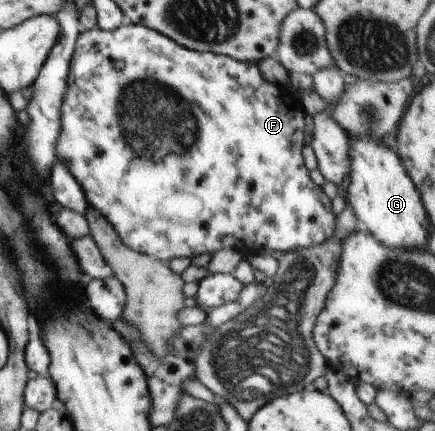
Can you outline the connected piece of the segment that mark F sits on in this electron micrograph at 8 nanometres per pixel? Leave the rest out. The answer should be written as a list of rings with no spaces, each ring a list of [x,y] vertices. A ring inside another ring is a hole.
[[[127,21],[112,31],[100,30],[98,27],[92,28],[92,30],[82,29],[75,43],[67,82],[68,88],[64,96],[64,104],[62,104],[61,132],[58,136],[58,144],[56,144],[58,159],[70,168],[72,176],[82,188],[87,203],[92,204],[114,226],[122,243],[130,246],[135,252],[152,256],[166,264],[174,258],[192,259],[205,252],[214,255],[224,248],[234,248],[246,258],[258,249],[286,253],[299,247],[316,246],[330,240],[330,236],[334,234],[337,216],[332,211],[332,199],[328,198],[321,188],[314,184],[309,176],[310,170],[306,169],[303,160],[305,107],[301,99],[298,100],[287,87],[270,84],[264,80],[256,63],[241,62],[212,52],[189,50],[160,32],[151,30],[142,24],[133,24]],[[188,106],[194,114],[192,136],[190,136]],[[196,126],[198,126],[198,142],[196,142],[198,148],[188,150],[190,144],[196,140]],[[170,130],[174,130],[172,152],[176,152],[176,154],[170,154],[170,150],[168,150]]]

